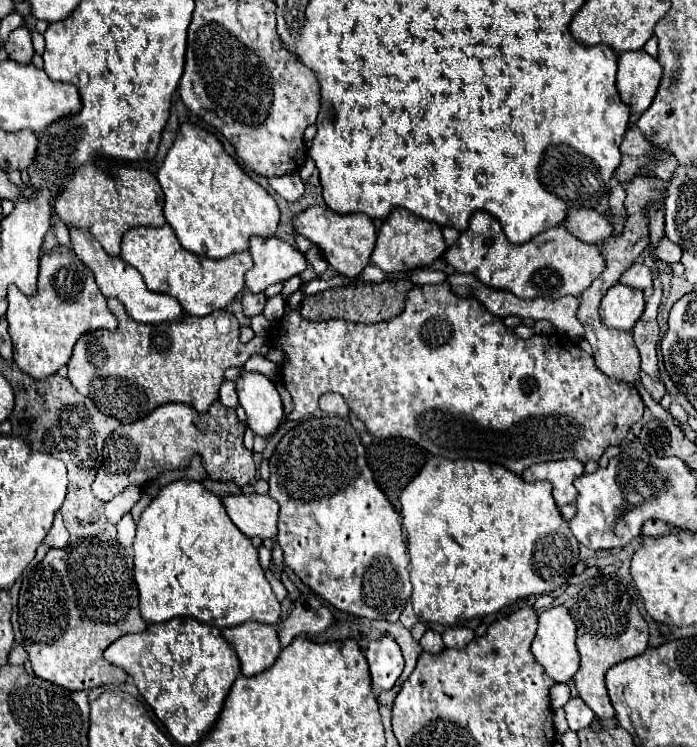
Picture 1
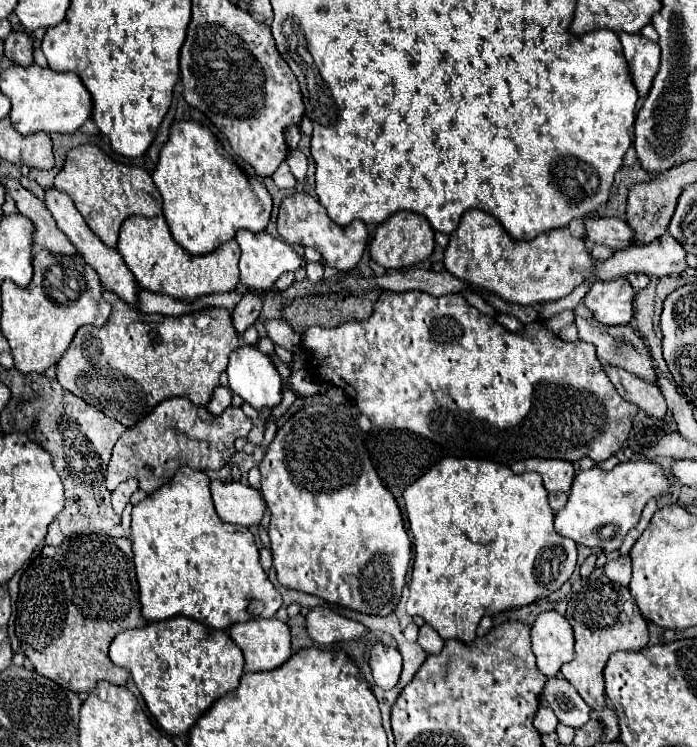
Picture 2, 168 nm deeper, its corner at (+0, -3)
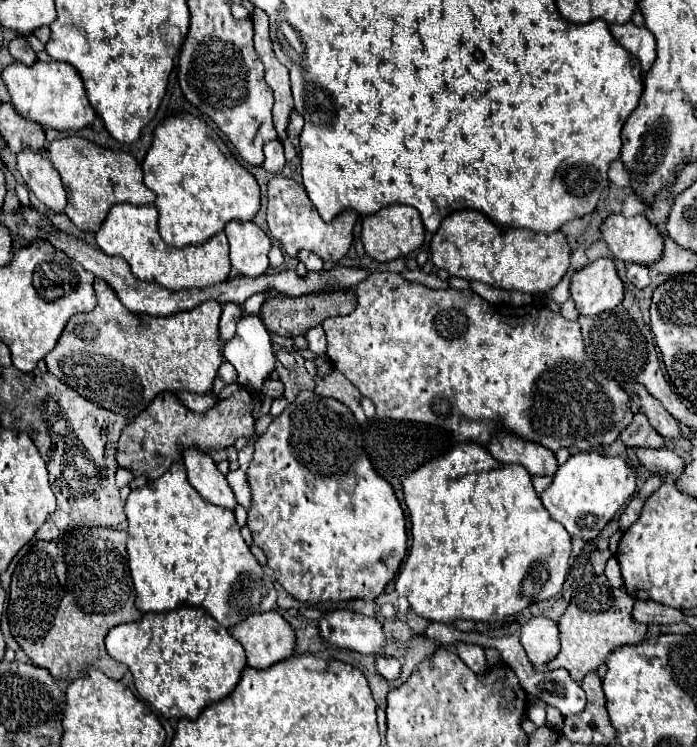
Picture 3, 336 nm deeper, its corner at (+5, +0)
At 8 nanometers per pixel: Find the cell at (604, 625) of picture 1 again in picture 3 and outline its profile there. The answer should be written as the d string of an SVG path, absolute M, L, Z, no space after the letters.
M584 574L572 594L572 600L566 612L560 618L560 634L562 634L562 650L548 664L548 670L566 668L572 680L582 682L588 672L596 672L606 656L624 644L638 644L646 636L646 626L638 624L632 618L634 600L628 596L624 588L612 588L604 576Z

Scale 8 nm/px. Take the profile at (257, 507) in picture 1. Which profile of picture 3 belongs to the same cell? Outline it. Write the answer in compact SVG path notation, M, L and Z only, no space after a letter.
M196 448L184 450L184 466L188 470L190 484L206 502L228 510L234 510L238 506L236 494L230 488L226 476L216 468L206 452L198 452Z

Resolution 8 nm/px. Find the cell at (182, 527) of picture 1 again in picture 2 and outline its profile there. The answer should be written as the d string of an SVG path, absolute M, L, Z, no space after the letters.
M179 467L169 483L133 505L131 533L139 599L143 605L141 613L147 621L163 621L175 615L185 615L213 629L227 631L235 623L259 617L261 611L265 619L273 617L281 607L281 593L267 579L267 573L259 563L259 549L255 547L253 535L245 527L223 523L219 519L211 501L209 477L203 471Z

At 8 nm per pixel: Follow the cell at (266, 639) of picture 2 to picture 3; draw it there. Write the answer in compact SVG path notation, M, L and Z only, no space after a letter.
M278 612L252 614L234 624L230 634L244 646L252 668L268 668L294 654L294 630Z

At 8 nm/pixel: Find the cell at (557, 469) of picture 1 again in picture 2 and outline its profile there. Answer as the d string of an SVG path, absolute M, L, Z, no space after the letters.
M525 459L519 463L511 463L511 471L537 471L543 477L543 485L549 493L569 493L575 471L573 465L567 461L553 461L553 459Z

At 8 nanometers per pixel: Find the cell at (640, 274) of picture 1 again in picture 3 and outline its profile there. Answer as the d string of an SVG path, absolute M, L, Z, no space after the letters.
M630 264L626 268L626 274L636 288L646 288L650 284L650 270L644 264Z

